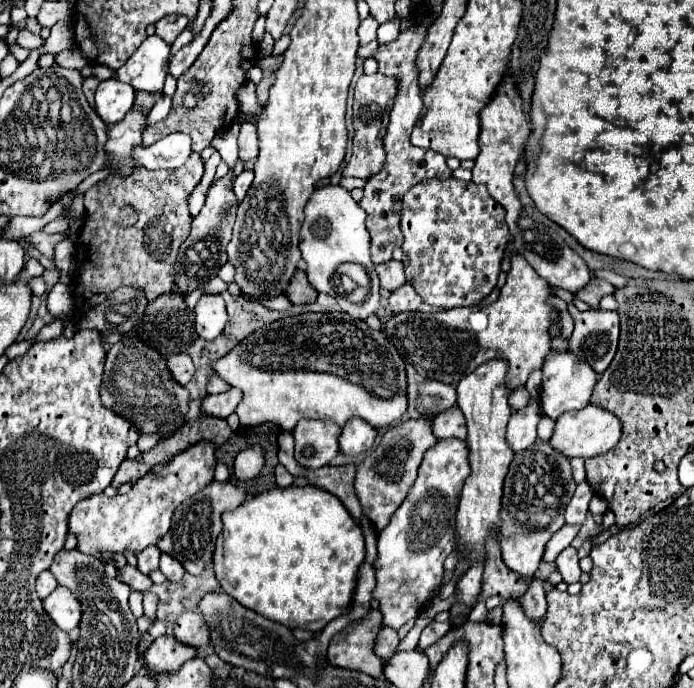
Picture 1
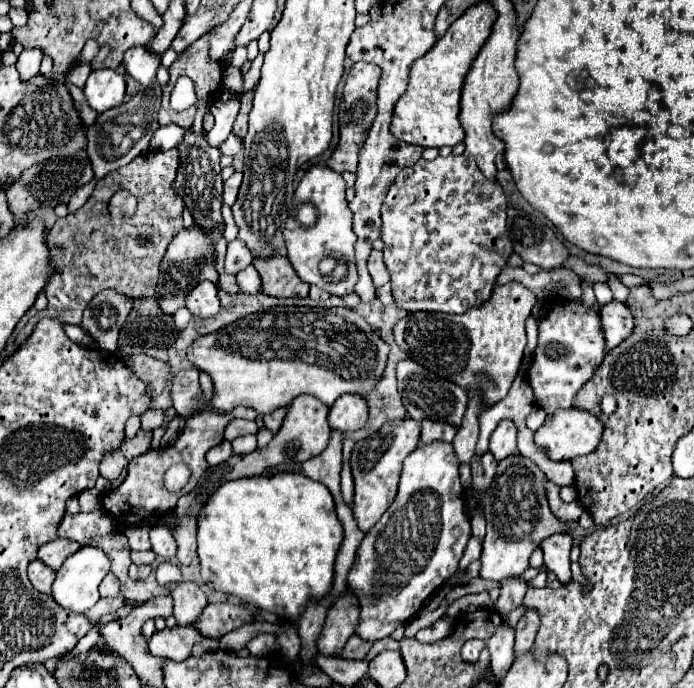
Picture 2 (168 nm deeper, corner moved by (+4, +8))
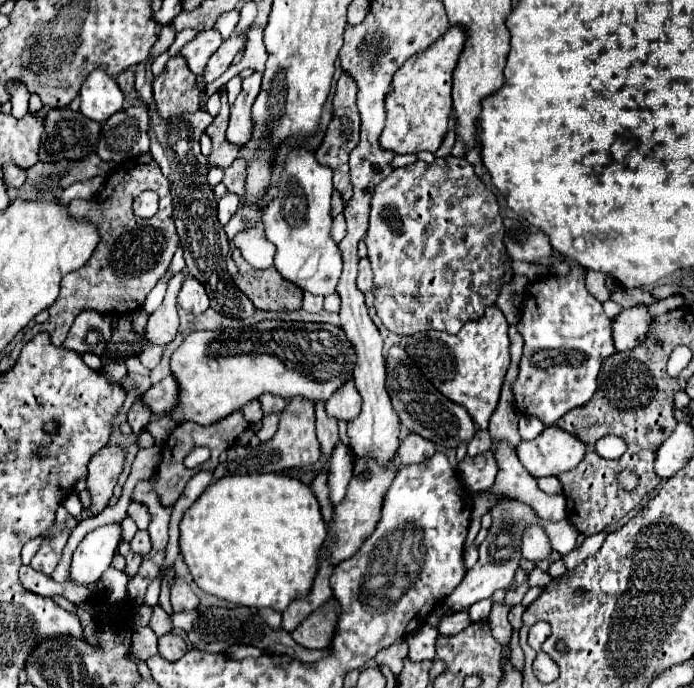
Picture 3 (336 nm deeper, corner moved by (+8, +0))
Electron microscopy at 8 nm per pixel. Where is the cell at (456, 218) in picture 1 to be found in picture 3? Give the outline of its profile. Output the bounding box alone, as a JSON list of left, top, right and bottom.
[365,155,513,337]

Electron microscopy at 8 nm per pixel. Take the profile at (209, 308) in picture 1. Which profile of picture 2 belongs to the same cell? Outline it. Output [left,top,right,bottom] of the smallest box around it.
[187,281,219,317]

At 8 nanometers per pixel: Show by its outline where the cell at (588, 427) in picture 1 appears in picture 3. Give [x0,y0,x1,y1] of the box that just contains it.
[517,427,585,477]

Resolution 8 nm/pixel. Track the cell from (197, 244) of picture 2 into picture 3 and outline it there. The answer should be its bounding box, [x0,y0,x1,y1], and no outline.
[145,271,187,345]

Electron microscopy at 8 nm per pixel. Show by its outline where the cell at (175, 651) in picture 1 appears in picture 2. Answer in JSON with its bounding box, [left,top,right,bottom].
[149,625,219,661]

